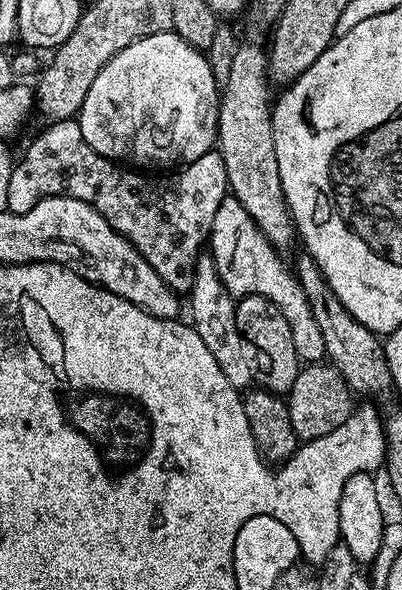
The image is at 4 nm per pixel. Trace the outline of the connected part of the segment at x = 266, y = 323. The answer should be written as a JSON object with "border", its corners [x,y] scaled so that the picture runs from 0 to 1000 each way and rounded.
{"border":[[[600,502],[585,514],[592,559],[632,583],[649,608],[634,649],[667,664],[714,668],[731,654],[731,641],[741,641],[751,622],[751,600],[731,586],[721,546],[711,546],[701,525],[692,525],[672,505]]]}

